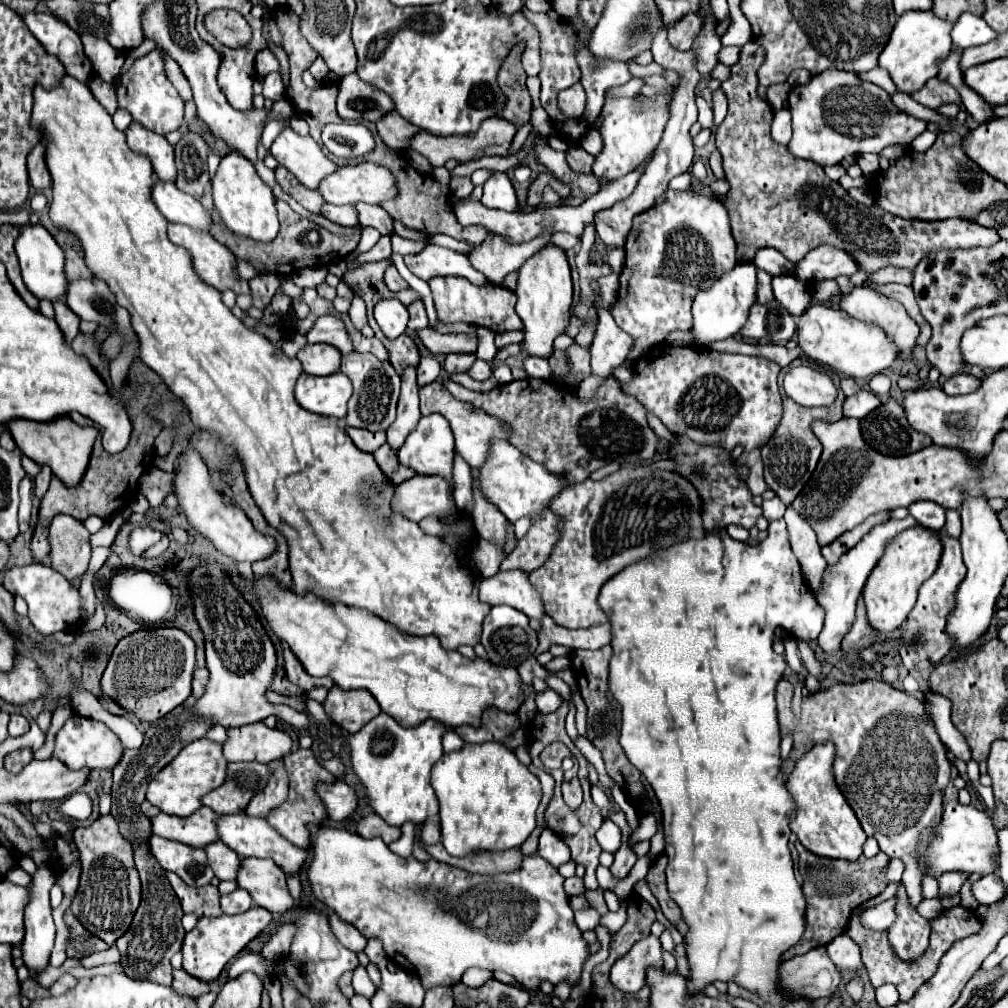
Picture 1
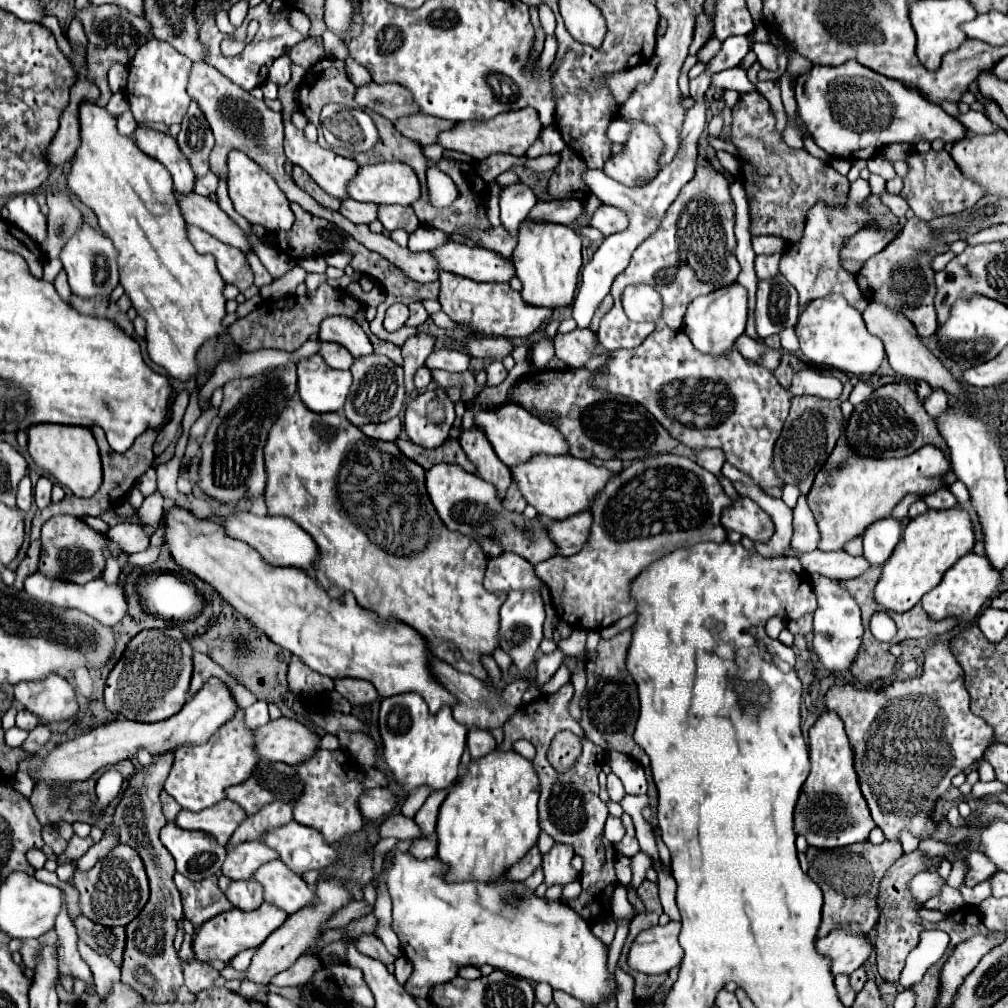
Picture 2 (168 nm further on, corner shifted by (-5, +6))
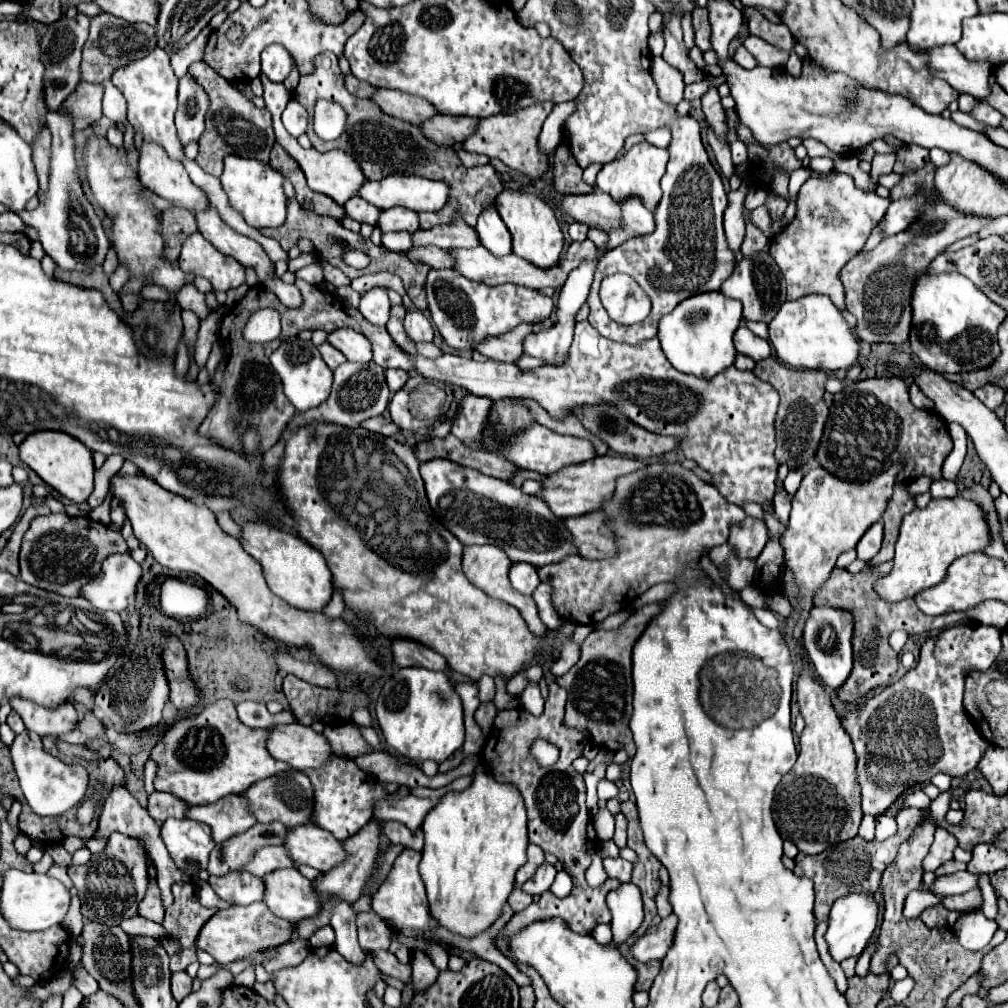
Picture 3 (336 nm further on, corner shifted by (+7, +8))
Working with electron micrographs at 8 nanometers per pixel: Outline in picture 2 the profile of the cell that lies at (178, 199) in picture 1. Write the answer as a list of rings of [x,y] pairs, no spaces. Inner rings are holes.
[[[174,192],[174,198],[178,202],[178,208],[180,208],[186,224],[200,226],[204,232],[212,234],[220,242],[236,246],[242,252],[250,250],[250,244],[248,244],[244,232],[226,216],[226,212],[222,212],[218,202],[210,200],[208,196],[200,196],[196,192],[194,194]]]

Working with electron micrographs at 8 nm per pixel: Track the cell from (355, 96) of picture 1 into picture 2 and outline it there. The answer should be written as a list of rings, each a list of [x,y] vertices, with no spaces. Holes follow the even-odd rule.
[[[370,82],[370,84],[360,86],[356,90],[354,100],[360,108],[376,112],[392,122],[400,116],[408,116],[408,114],[418,112],[418,106],[414,104],[410,92],[404,90],[400,84]]]

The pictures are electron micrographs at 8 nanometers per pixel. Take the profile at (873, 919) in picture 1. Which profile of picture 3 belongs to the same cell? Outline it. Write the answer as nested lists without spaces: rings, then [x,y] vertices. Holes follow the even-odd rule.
[[[958,872],[950,876],[940,876],[936,882],[930,886],[932,892],[938,892],[940,896],[952,896],[952,894],[964,894],[972,888],[978,888],[980,874],[970,874],[970,872]]]

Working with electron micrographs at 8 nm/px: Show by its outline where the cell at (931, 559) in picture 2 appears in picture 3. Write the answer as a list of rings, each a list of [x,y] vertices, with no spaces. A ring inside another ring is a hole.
[[[962,496],[932,500],[926,508],[916,508],[904,516],[896,542],[894,568],[876,582],[876,592],[888,602],[914,598],[918,592],[936,586],[946,578],[948,566],[970,552],[982,552],[992,542],[984,510]]]

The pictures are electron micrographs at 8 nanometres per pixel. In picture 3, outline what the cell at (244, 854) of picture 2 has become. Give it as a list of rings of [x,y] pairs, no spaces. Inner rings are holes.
[[[266,846],[266,848],[256,852],[254,860],[244,870],[252,872],[254,876],[266,876],[272,870],[292,868],[292,866],[294,866],[292,858],[288,856],[284,846]]]

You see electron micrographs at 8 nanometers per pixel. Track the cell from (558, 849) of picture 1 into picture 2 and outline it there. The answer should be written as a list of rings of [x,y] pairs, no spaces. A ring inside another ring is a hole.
[[[554,844],[550,852],[546,852],[542,856],[542,866],[544,866],[544,876],[546,876],[546,884],[568,884],[578,880],[578,872],[572,868],[572,856],[574,850],[572,846],[564,846],[564,844]]]

